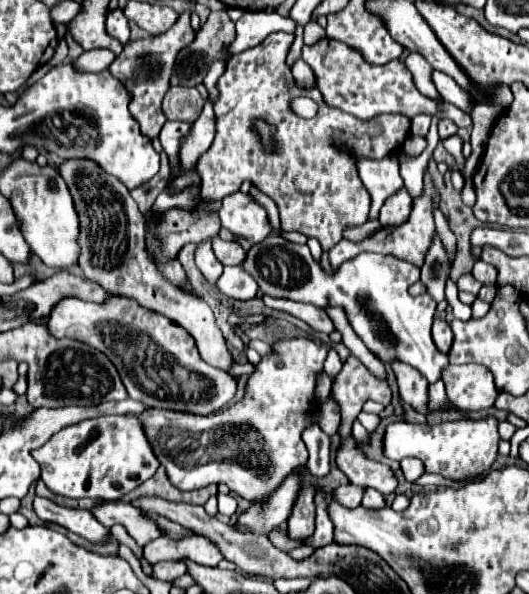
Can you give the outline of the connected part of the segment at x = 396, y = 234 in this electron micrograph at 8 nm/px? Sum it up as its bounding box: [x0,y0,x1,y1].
[328,170,440,270]

